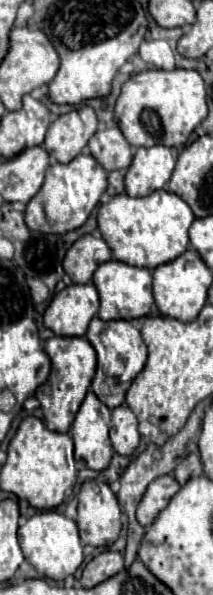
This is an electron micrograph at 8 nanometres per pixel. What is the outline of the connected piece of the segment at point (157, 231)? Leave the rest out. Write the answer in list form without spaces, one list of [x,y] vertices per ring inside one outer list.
[[[156,190],[144,198],[118,194],[98,210],[98,228],[112,250],[112,260],[148,270],[168,264],[188,250],[188,230],[192,222],[194,214],[190,206],[180,196],[166,190]]]

